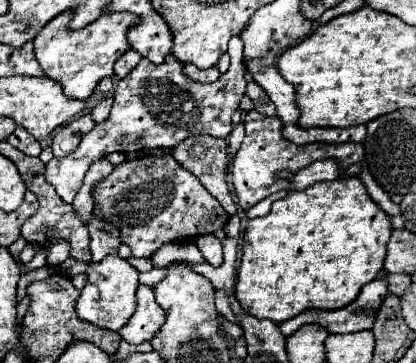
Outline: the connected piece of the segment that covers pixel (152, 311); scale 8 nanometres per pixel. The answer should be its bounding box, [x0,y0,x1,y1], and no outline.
[118,286,166,344]

